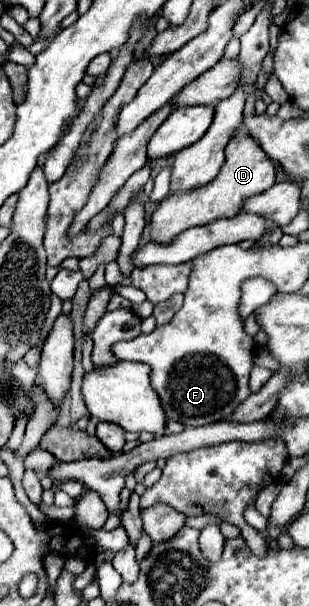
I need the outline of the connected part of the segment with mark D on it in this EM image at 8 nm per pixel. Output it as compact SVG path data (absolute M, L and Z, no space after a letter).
M233 137L225 147L225 163L219 175L215 177L215 181L187 195L173 193L159 203L157 211L151 215L149 241L155 241L159 245L169 245L179 233L183 233L189 227L207 225L223 217L235 217L243 209L243 199L267 191L273 183L275 183L275 165L263 153L259 143L253 137Z

